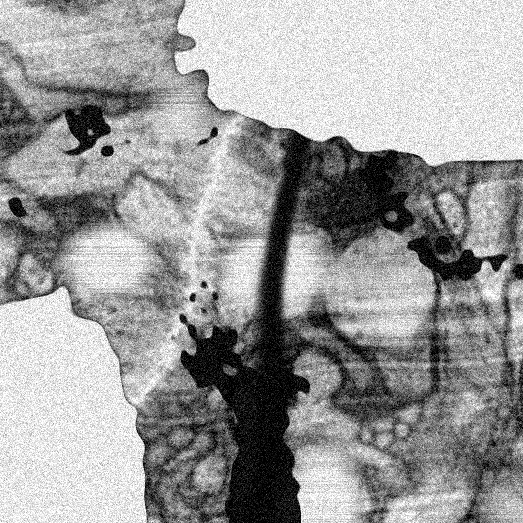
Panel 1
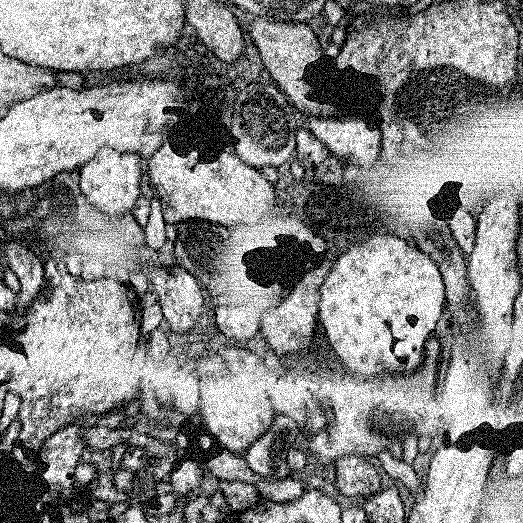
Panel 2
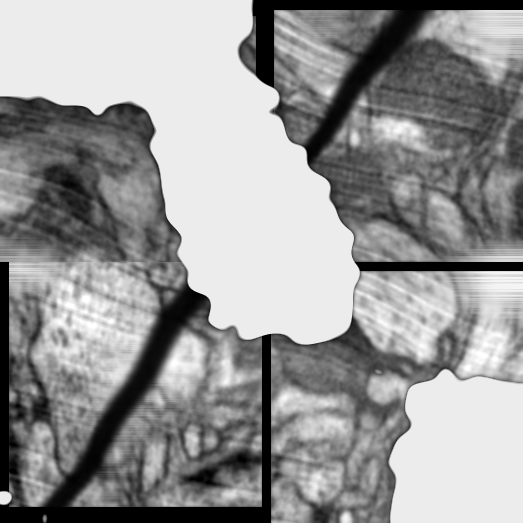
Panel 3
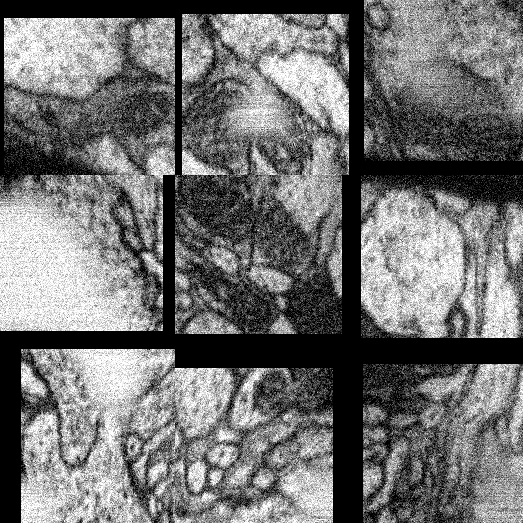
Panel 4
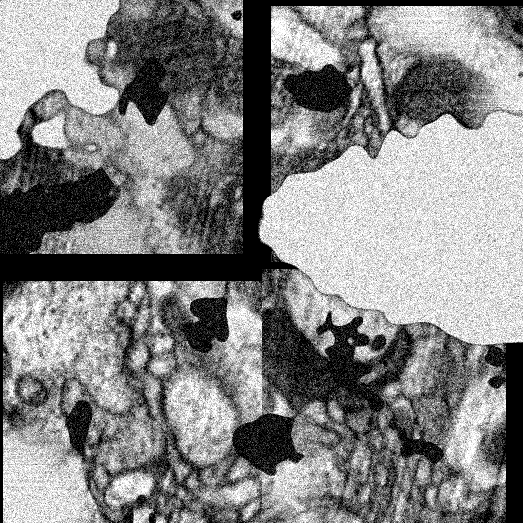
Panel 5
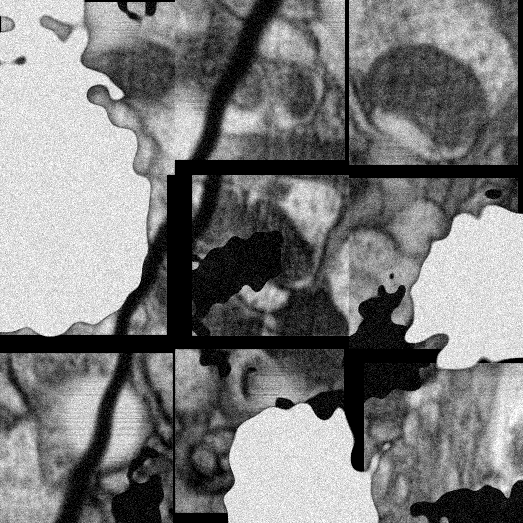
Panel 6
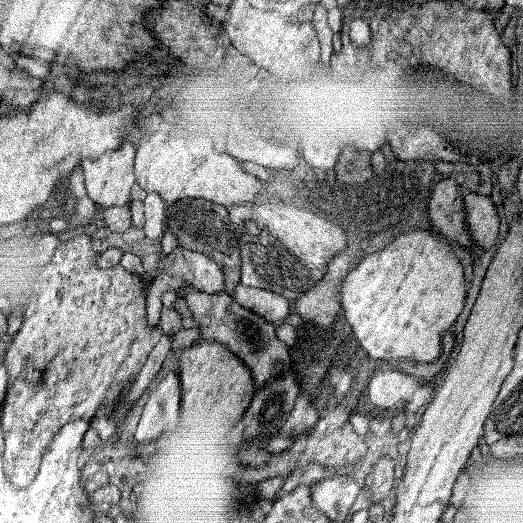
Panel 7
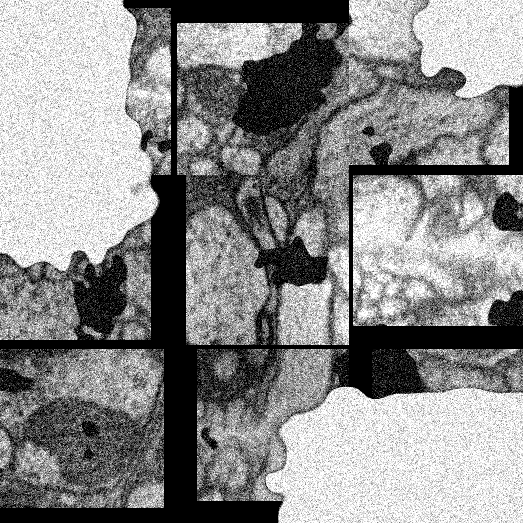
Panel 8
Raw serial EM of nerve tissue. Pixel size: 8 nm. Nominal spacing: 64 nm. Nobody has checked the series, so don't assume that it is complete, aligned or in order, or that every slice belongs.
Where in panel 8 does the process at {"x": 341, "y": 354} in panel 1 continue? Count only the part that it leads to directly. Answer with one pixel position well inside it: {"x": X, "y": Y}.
{"x": 285, "y": 169}

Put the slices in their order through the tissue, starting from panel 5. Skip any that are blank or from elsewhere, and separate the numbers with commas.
5, 6, 4, 3, 7, 8, 2, 1

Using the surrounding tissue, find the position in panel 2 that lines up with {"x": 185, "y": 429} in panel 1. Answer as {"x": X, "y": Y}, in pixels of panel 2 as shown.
{"x": 162, "y": 428}

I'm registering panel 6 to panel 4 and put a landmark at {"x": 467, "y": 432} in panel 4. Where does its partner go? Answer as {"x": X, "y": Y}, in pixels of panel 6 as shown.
{"x": 450, "y": 453}

